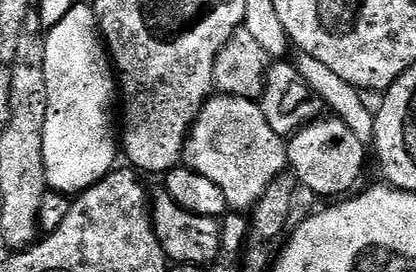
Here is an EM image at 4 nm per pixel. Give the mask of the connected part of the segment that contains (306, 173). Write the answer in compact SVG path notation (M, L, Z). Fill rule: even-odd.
M324 115L318 121L311 121L287 138L286 144L288 169L303 188L305 185L310 192L317 193L320 197L332 197L328 199L343 198L357 188L355 185L364 173L366 146L357 140L357 136L339 117Z

